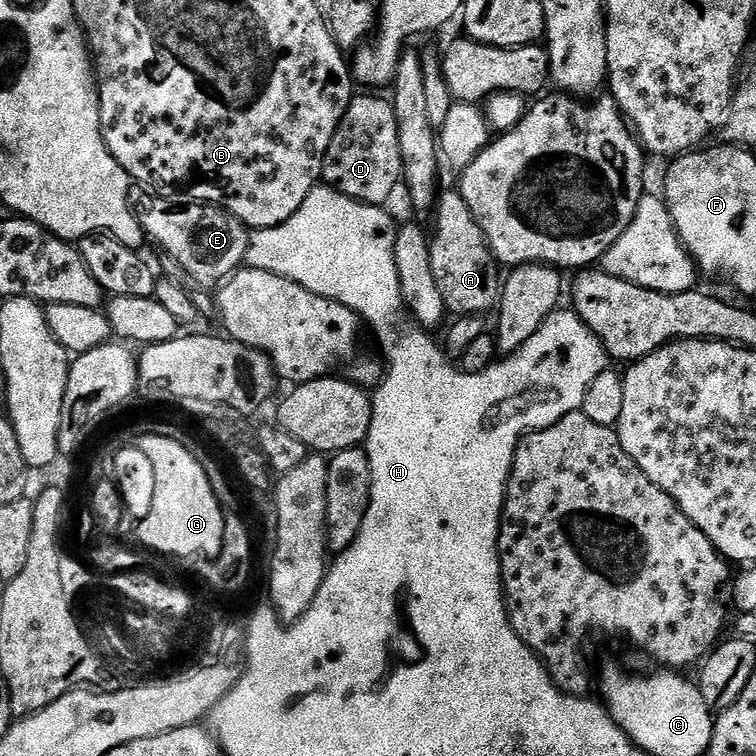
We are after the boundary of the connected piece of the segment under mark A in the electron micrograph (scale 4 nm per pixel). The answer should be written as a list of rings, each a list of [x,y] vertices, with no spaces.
[[[459,190],[439,193],[434,217],[436,233],[430,236],[430,270],[434,273],[434,283],[442,294],[445,309],[453,317],[488,314],[497,307],[502,291],[502,272],[496,255],[488,247],[488,240],[482,234],[470,206],[462,198]]]

